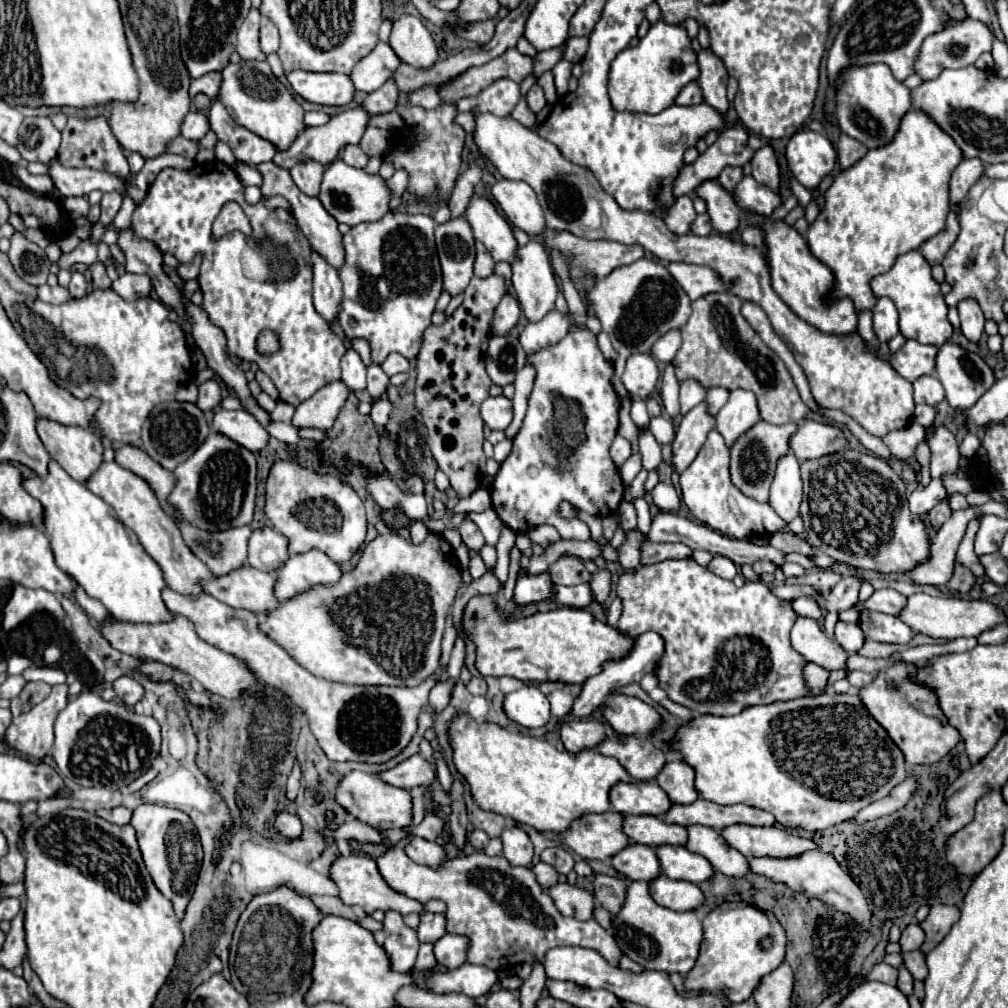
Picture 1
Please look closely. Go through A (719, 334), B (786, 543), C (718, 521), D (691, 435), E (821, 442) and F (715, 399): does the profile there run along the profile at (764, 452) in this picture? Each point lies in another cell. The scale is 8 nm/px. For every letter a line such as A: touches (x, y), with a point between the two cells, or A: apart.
A: touches (781, 423)
B: apart
C: touches (736, 485)
D: apart
E: touches (793, 435)
F: apart

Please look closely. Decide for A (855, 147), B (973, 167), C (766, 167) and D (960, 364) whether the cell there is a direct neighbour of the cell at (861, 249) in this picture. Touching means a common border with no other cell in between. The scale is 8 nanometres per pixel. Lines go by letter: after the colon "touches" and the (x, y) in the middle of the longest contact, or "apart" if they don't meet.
A: touches (855, 161)
B: touches (949, 181)
C: apart
D: apart

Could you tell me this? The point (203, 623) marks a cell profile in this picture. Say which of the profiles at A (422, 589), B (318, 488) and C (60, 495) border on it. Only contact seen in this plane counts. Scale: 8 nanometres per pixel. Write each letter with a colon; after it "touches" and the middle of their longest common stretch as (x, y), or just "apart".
A: touches (353, 683)
B: apart
C: touches (164, 601)

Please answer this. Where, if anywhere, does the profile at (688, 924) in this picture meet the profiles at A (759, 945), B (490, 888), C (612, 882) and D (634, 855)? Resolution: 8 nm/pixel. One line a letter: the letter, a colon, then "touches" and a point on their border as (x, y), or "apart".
A: touches (700, 947)
B: touches (616, 942)
C: touches (621, 903)
D: touches (640, 879)

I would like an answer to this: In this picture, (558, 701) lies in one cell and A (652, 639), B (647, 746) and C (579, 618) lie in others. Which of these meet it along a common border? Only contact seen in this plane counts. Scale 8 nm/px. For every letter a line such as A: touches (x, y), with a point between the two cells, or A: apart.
A: touches (575, 699)
B: apart
C: touches (559, 681)

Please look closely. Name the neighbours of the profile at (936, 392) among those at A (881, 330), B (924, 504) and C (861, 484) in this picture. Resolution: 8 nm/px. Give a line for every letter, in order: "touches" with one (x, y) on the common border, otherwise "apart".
A: apart
B: apart
C: apart

